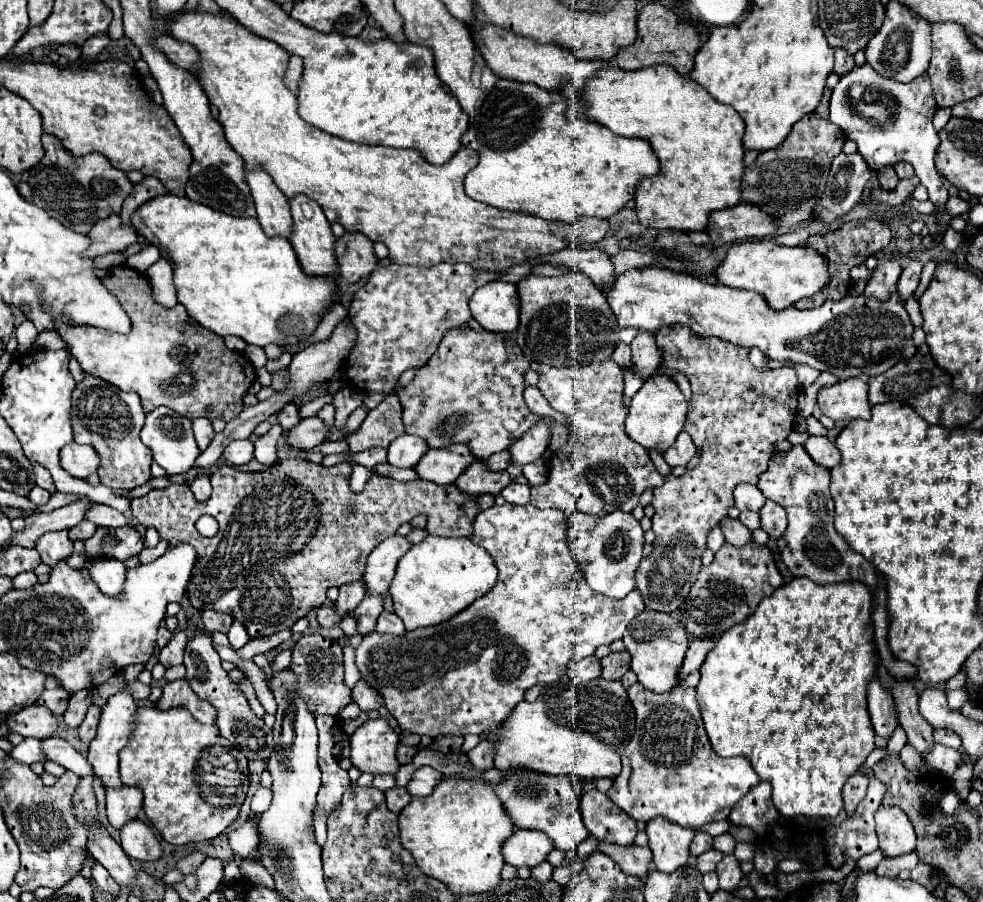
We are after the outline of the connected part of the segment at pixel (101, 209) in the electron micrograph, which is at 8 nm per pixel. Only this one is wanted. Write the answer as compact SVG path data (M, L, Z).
M45 133L43 135L43 159L29 169L29 185L33 189L33 203L39 205L41 209L45 209L51 217L59 219L63 225L71 227L73 231L77 233L89 233L93 223L97 223L99 219L107 219L111 213L117 213L121 211L121 205L123 201L131 195L133 191L133 183L129 181L127 173L115 169L103 155L99 153L89 153L89 155L83 155L83 157L77 157L77 155L71 155L63 145L61 141L55 137L55 135L49 135Z

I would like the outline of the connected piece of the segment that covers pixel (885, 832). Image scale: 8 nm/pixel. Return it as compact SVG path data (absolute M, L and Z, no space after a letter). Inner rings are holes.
M879 807L875 813L879 849L885 857L897 857L915 849L915 829L909 817L899 807Z

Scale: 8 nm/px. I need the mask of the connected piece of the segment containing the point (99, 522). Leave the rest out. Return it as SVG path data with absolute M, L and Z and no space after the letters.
M97 503L87 511L87 519L93 521L97 527L125 527L125 525L129 525L129 521L125 519L123 513L119 513L113 507L97 505Z

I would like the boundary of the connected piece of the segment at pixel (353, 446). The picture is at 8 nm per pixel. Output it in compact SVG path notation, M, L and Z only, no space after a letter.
M389 393L375 409L367 413L363 425L353 435L347 435L347 445L351 451L389 447L391 441L401 435L405 435L401 421L401 403L395 393Z

